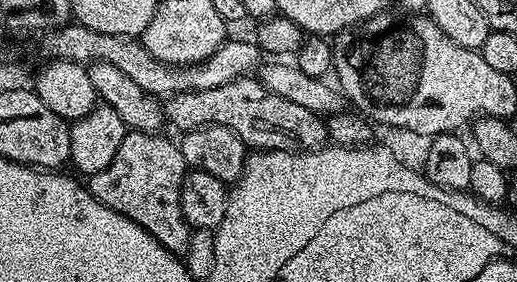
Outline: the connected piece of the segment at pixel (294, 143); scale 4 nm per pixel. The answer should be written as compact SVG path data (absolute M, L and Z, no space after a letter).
M253 77L233 79L227 85L215 85L213 89L198 91L181 91L178 95L168 96L164 100L163 110L166 120L178 127L178 132L193 131L197 127L209 127L212 123L231 129L245 142L246 148L257 151L315 151L326 146L329 129L326 120L316 115L311 109L303 109L303 105L295 105L295 101L287 101L287 97L279 97L271 93L261 82Z

